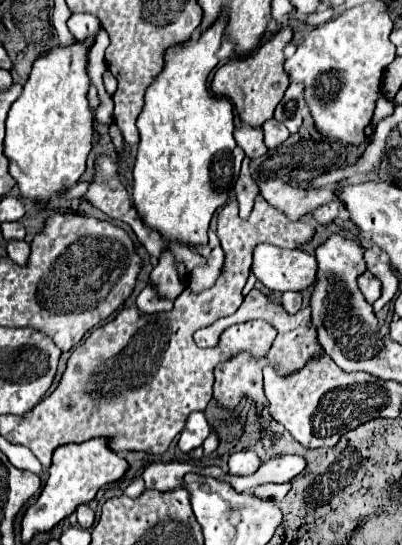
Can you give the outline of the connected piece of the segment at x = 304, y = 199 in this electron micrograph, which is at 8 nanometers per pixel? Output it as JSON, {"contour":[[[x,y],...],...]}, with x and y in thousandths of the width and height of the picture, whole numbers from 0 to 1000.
{"contour":[[[667,328],[647,336],[647,354],[677,380],[701,387],[721,406],[741,406],[766,391],[776,391],[781,383],[791,383],[796,376],[836,365],[831,343],[836,339],[796,343],[796,347],[726,343],[706,332]]]}

